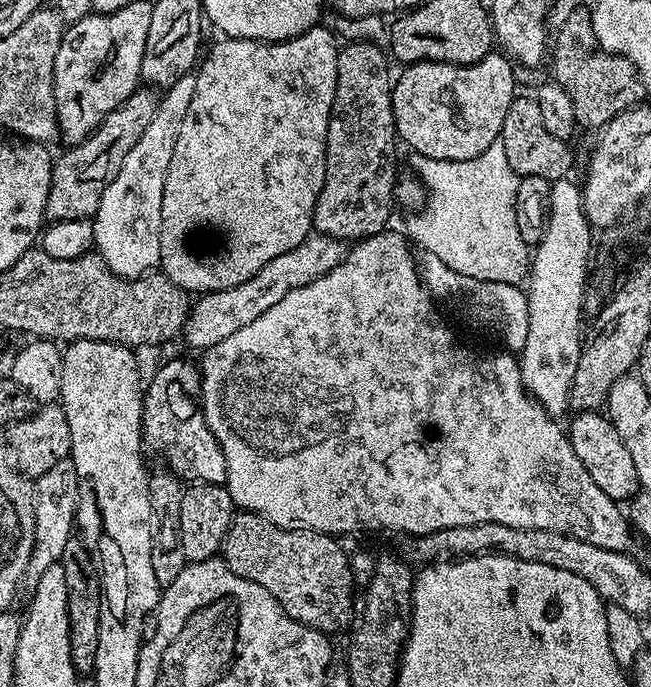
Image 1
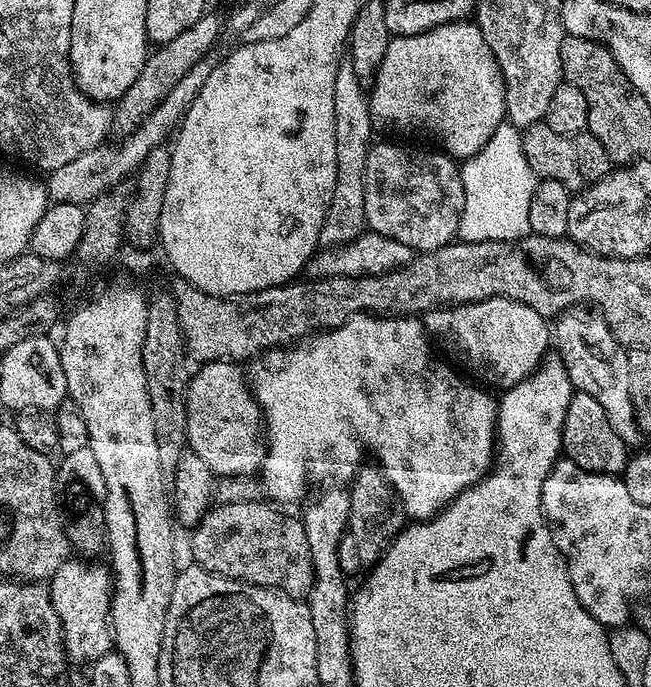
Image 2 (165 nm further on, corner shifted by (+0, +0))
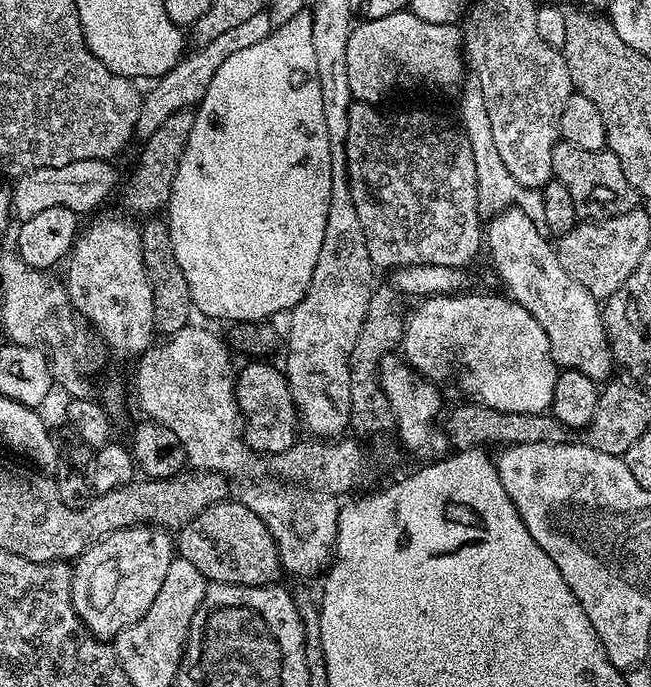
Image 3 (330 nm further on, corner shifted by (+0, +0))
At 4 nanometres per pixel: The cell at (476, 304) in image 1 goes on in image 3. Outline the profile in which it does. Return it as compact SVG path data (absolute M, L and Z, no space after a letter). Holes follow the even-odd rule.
M468 295L429 296L417 303L416 313L407 317L404 326L403 359L437 388L457 392L461 401L518 414L547 413L552 407L558 365L550 352L546 330L534 322L534 314L507 295Z

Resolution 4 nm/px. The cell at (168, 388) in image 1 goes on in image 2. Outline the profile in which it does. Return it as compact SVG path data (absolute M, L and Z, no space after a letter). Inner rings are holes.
M210 360L199 365L199 372L192 381L187 382L184 393L186 414L187 447L206 466L210 466L213 477L252 476L259 473L264 464L266 440L262 435L262 417L260 407L256 405L256 398L252 394L246 372L239 363L231 360Z

